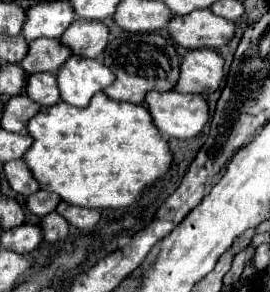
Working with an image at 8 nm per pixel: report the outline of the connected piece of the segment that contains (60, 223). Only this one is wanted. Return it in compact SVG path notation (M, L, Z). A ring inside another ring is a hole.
M53 211L53 213L49 213L47 217L41 219L41 229L43 229L43 239L49 241L49 243L67 239L69 233L71 233L69 223L67 223L65 217L59 215L57 211Z

